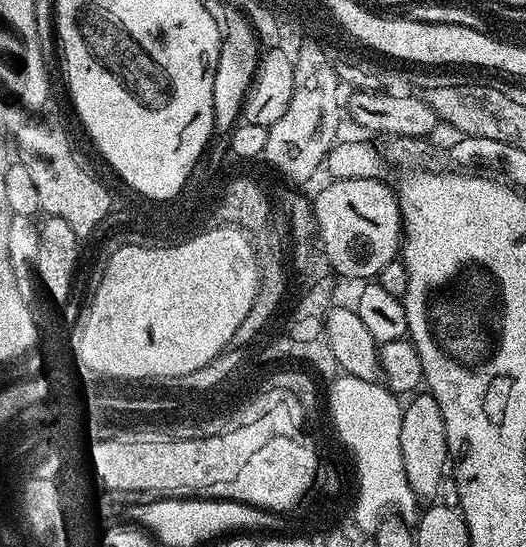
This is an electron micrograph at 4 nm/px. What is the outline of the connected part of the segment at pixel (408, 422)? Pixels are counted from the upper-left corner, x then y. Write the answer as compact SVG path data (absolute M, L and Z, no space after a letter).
M428 391L416 393L406 406L402 409L399 440L396 443L403 452L403 468L407 472L407 484L417 493L418 499L433 498L437 494L437 489L441 486L441 481L445 478L445 465L450 465L451 455L447 444L447 432L442 410L433 394Z

